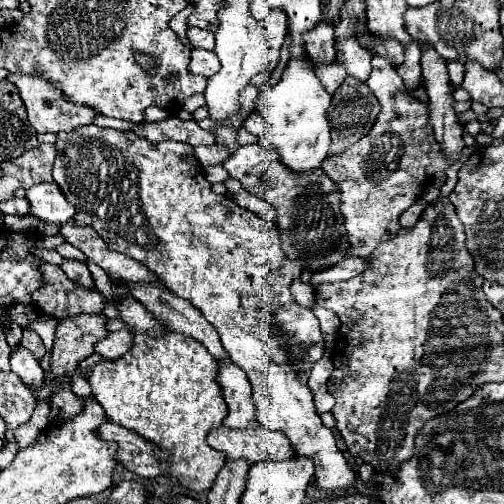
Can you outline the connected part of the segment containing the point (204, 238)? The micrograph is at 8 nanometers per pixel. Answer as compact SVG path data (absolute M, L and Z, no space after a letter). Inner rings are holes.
M83 126L71 132L57 134L57 158L53 164L53 180L59 184L67 200L77 208L75 224L91 226L111 250L129 254L131 258L145 262L155 272L167 290L189 300L219 332L223 348L229 352L231 362L245 370L251 386L255 406L259 410L259 422L283 432L297 456L305 456L315 464L315 486L323 492L347 490L355 484L357 474L347 464L345 456L337 448L335 436L323 426L313 406L313 394L307 386L313 364L323 356L325 342L319 330L317 316L301 308L289 294L289 286L271 284L273 268L281 268L283 274L293 274L281 250L281 240L275 224L265 222L259 214L237 206L229 196L213 194L211 184L195 168L195 162L185 162L185 156L193 156L193 148L183 142L149 142L135 136L135 132L123 132L115 128Z

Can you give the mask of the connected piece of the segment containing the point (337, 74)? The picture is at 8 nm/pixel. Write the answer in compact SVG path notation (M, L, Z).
M337 62L327 64L327 66L315 66L315 72L329 94L333 94L341 86L341 82L347 78L347 74L343 72L343 68Z

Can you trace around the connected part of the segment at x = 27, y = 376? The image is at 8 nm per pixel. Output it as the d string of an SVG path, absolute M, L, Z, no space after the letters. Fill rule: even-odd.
M17 346L16 352L11 353L9 358L11 372L15 372L25 386L37 390L43 388L43 372L38 361L34 358L29 350L22 346ZM25 354L25 360L21 358Z

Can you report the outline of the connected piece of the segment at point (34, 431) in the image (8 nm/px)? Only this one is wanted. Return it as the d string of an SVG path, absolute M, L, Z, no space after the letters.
M37 400L31 420L27 424L23 424L19 430L15 430L15 440L17 440L19 448L25 448L27 444L33 444L39 438L39 434L45 430L45 426L49 422L49 412L51 412L49 402Z

